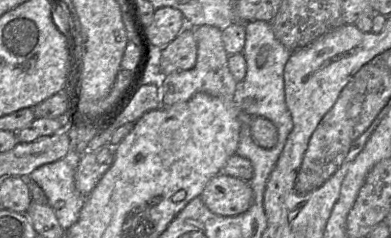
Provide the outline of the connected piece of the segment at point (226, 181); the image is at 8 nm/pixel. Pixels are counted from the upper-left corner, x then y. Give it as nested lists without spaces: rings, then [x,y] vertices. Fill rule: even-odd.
[[[221,172],[210,179],[200,198],[217,215],[237,216],[249,209],[254,193],[248,181]]]

